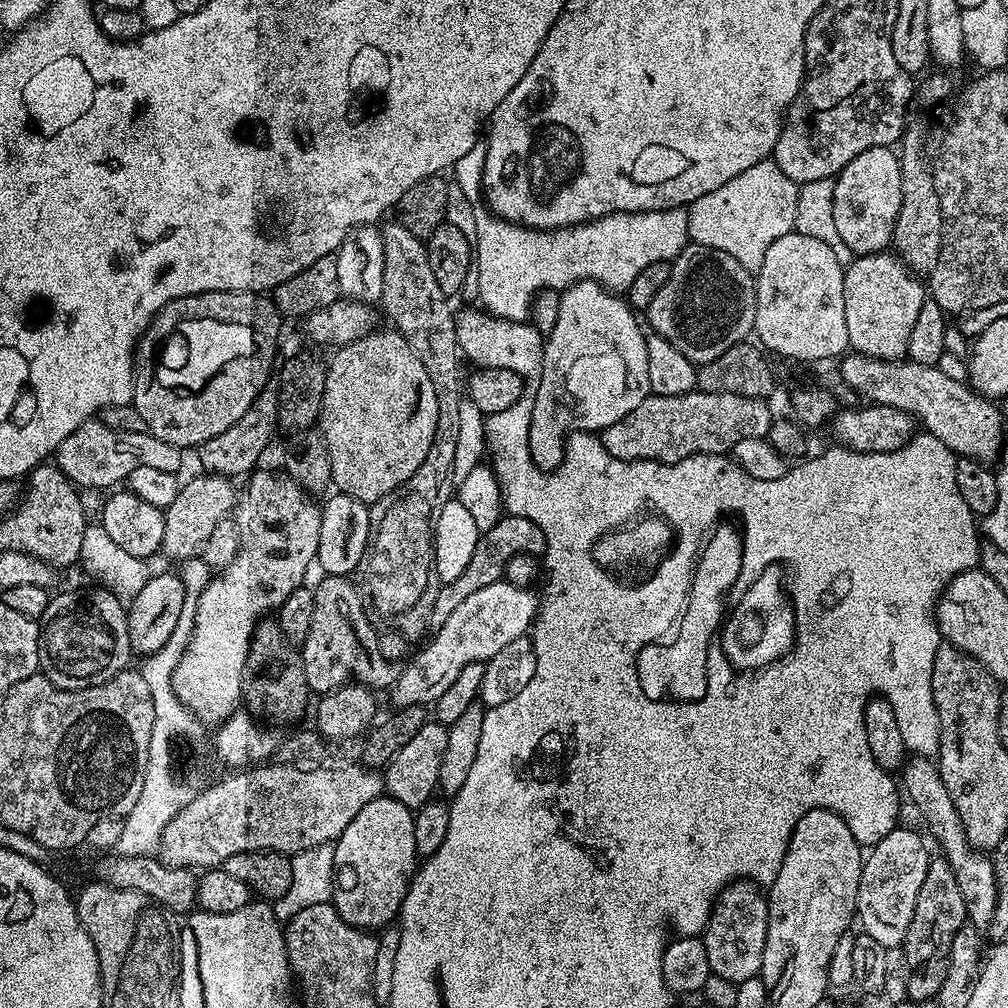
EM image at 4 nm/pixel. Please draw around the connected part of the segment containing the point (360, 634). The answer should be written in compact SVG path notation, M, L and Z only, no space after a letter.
M324 576L321 581L314 588L314 618L310 618L310 634L302 645L309 689L323 694L353 682L373 690L391 689L400 676L401 665L382 658L378 651L378 632L372 629L373 621L364 611L360 589L346 576Z

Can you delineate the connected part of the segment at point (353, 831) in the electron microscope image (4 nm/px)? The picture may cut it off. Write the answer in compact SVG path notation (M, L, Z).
M390 795L366 802L354 822L334 841L333 890L330 903L350 926L380 930L399 917L400 907L416 875L413 809Z

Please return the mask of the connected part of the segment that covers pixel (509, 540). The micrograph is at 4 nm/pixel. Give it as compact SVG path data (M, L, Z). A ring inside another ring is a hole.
M501 515L500 520L494 522L494 526L490 526L490 530L480 534L478 546L474 546L474 554L471 556L466 570L462 570L462 574L458 574L458 578L454 578L454 582L440 584L437 587L432 607L431 627L433 629L442 627L446 618L450 618L450 614L454 614L454 610L458 610L458 606L462 606L462 602L466 602L466 598L470 598L470 594L475 594L477 590L498 582L504 575L506 562L510 562L510 558L514 558L514 554L525 552L540 558L543 557L545 550L546 534L542 534L542 530L538 530L538 526L534 522L530 522L530 518Z

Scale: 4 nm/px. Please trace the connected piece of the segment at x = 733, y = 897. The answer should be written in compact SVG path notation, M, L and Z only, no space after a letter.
M745 879L733 880L726 885L713 904L708 924L702 933L712 974L730 978L730 982L737 985L746 982L746 978L760 976L764 967L762 954L766 950L767 933L768 898L761 885Z

